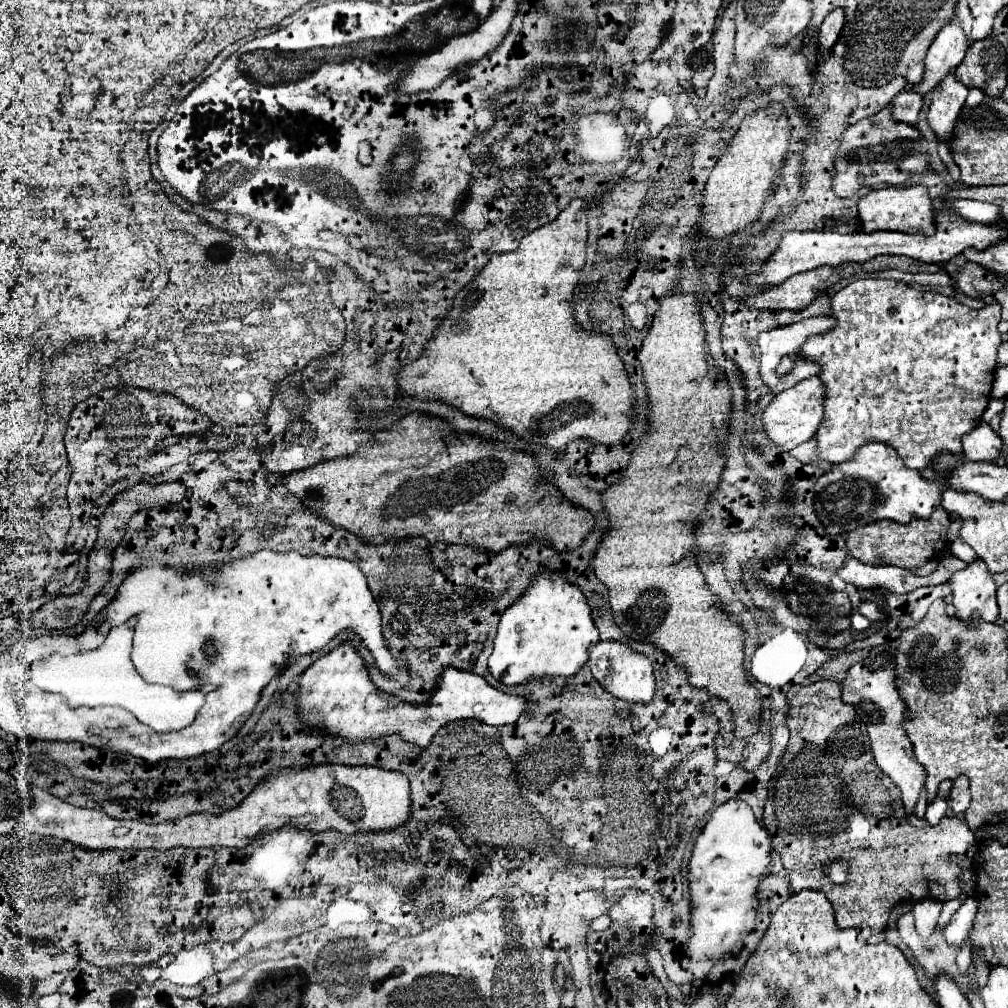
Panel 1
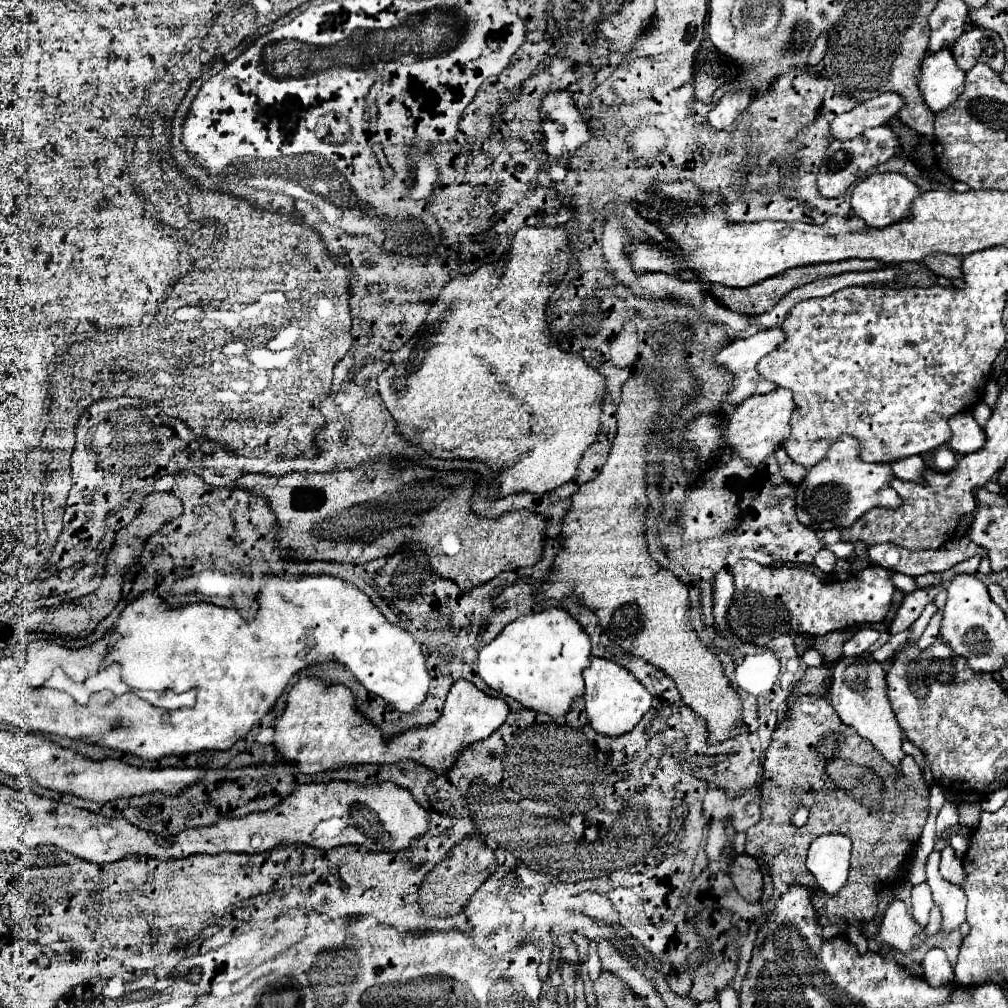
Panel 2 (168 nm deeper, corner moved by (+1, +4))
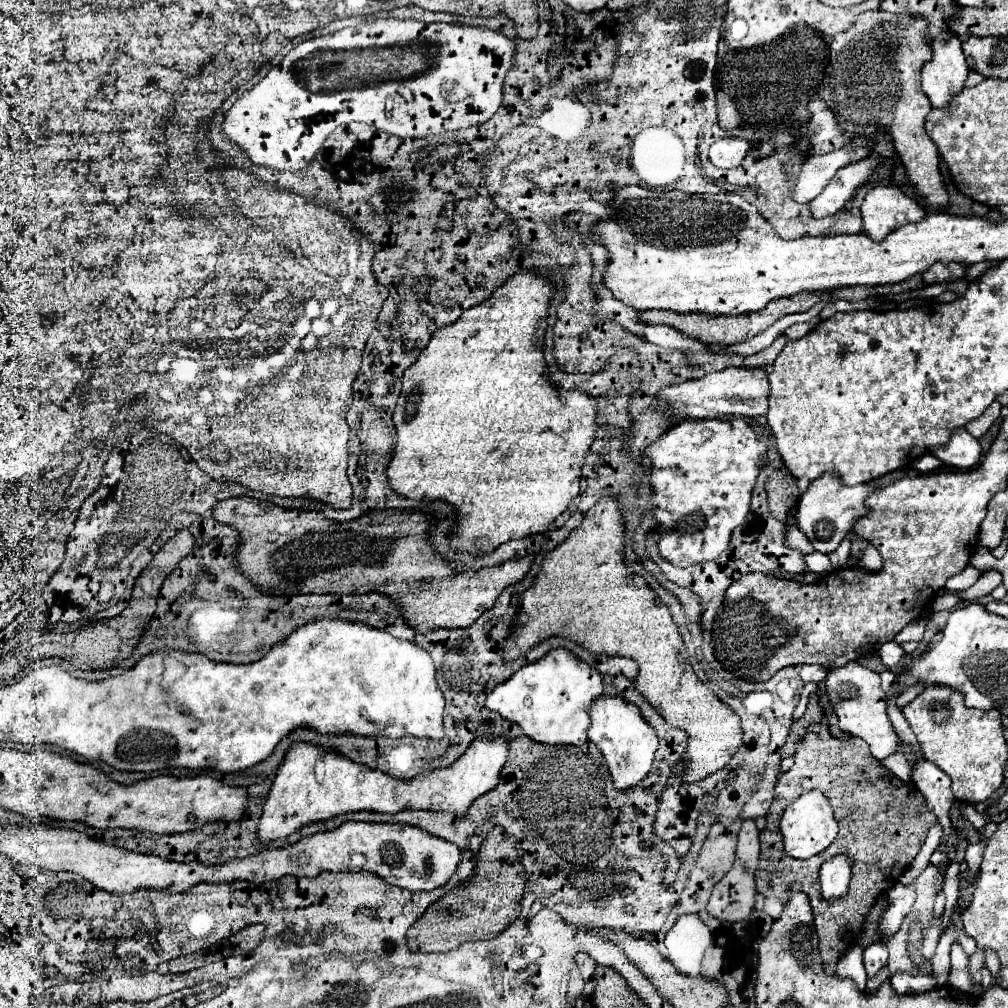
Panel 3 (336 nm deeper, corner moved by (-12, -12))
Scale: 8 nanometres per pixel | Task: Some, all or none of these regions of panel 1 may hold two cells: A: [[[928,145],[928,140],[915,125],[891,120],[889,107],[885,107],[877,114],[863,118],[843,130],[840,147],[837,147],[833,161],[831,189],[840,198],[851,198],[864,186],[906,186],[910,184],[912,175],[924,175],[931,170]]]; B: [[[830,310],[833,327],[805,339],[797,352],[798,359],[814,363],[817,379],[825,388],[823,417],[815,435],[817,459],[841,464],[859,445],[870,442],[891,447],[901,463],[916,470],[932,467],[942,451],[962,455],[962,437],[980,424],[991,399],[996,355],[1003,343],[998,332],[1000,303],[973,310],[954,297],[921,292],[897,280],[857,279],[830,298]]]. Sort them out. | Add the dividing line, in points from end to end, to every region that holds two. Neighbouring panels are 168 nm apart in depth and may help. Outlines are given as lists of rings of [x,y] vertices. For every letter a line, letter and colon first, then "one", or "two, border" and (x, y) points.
A: one
B: one

